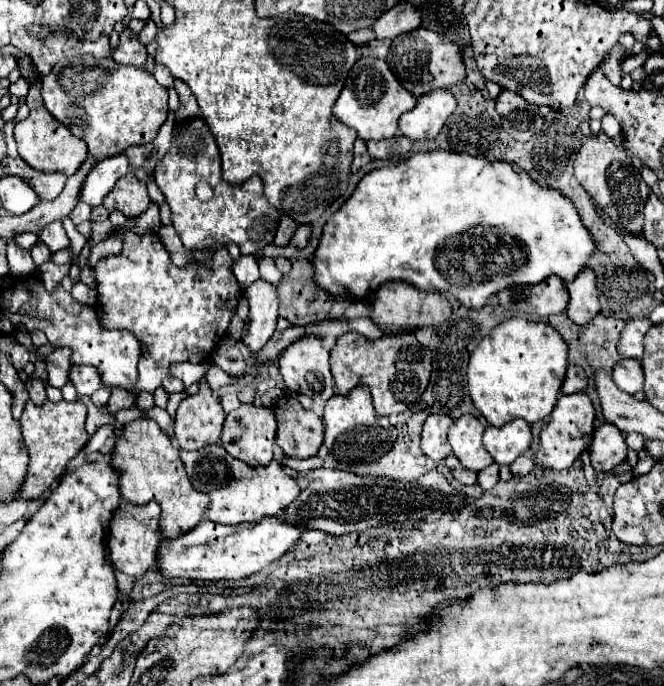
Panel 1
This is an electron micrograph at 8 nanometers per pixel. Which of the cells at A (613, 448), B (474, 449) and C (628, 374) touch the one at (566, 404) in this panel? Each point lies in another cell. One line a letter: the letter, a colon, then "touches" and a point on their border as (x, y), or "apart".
A: touches (592, 439)
B: apart
C: apart

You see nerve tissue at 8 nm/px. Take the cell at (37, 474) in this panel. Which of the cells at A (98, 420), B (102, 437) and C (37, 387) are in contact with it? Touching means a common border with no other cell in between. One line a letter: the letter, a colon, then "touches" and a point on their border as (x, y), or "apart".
A: touches (85, 417)
B: touches (86, 444)
C: touches (37, 403)

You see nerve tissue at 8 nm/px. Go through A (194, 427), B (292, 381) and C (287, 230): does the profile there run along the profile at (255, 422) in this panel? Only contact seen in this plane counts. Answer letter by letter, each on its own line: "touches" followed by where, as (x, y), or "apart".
A: touches (222, 429)
B: apart
C: apart

